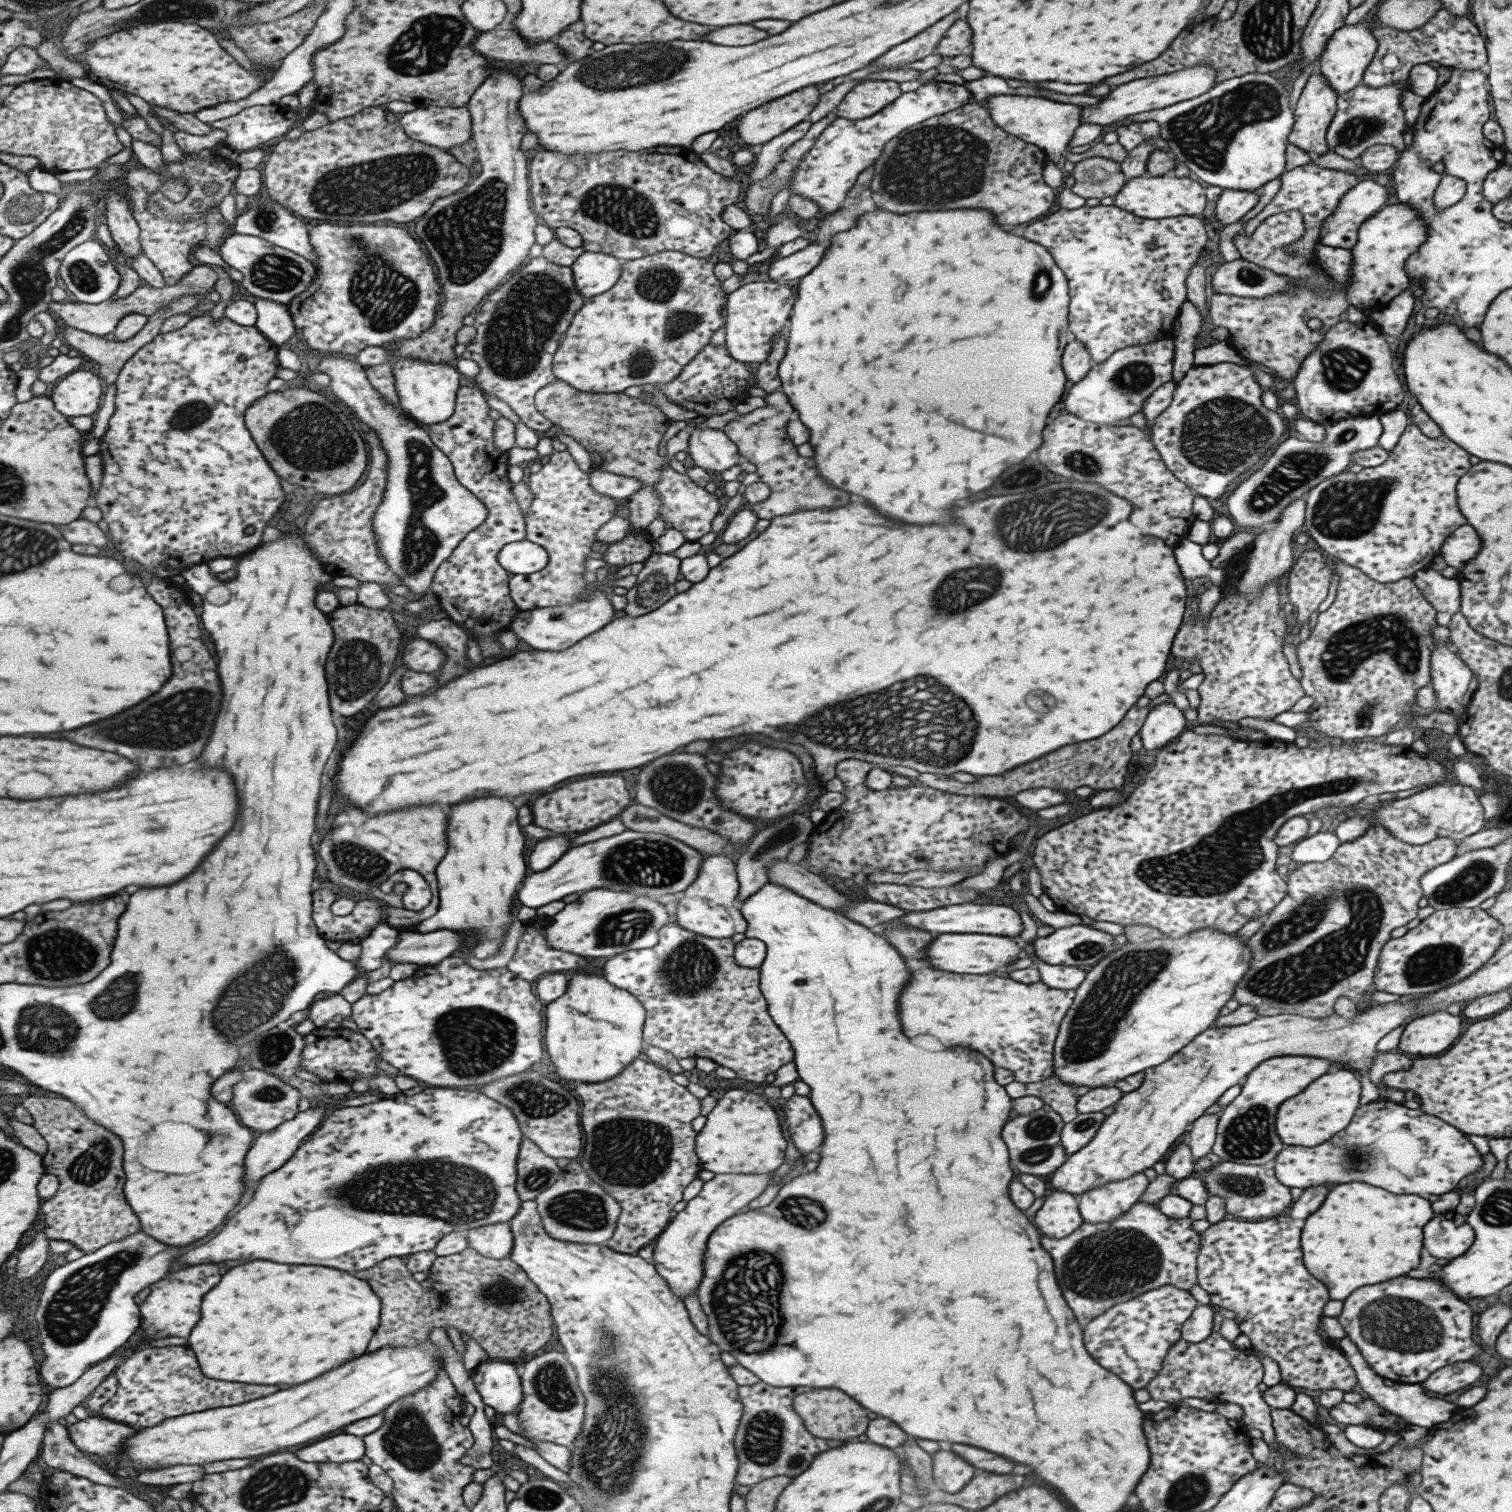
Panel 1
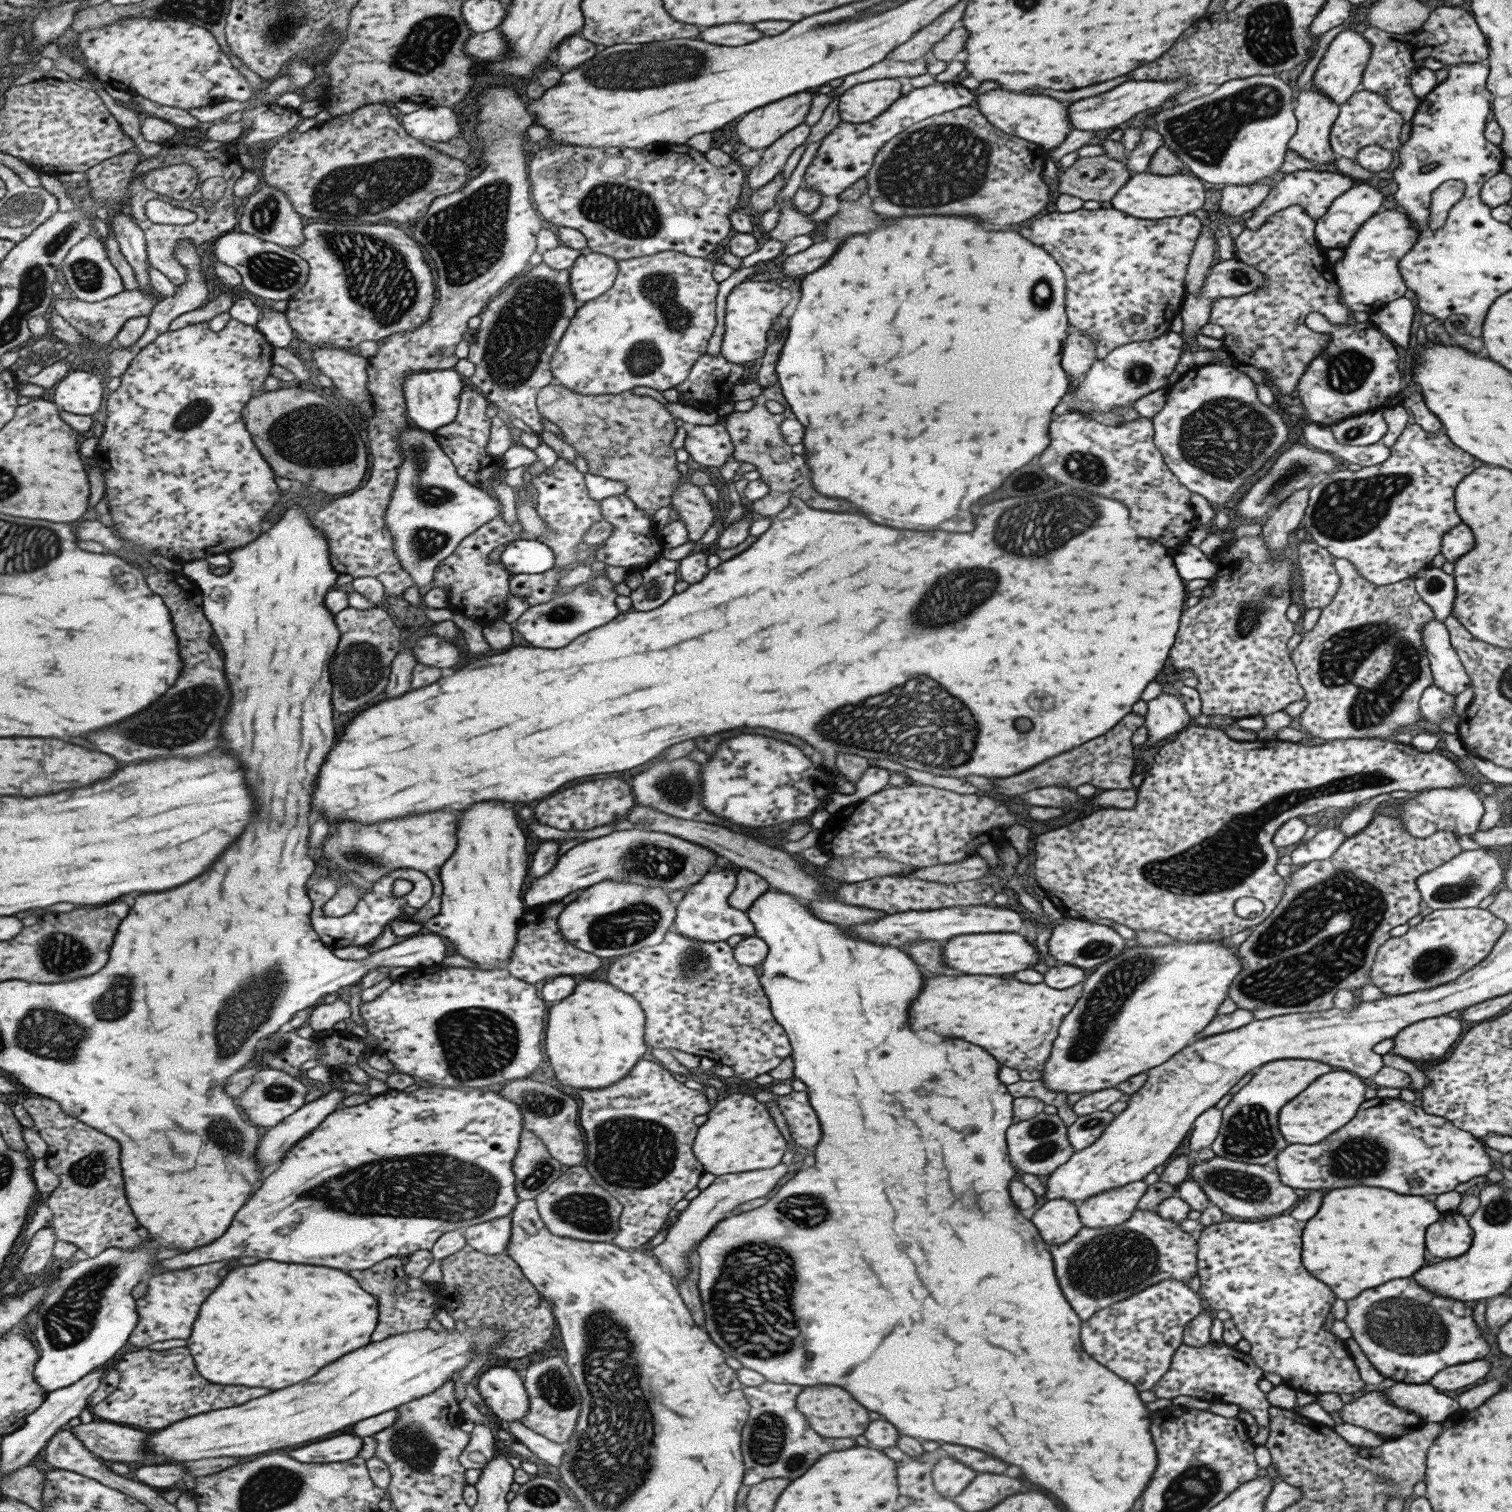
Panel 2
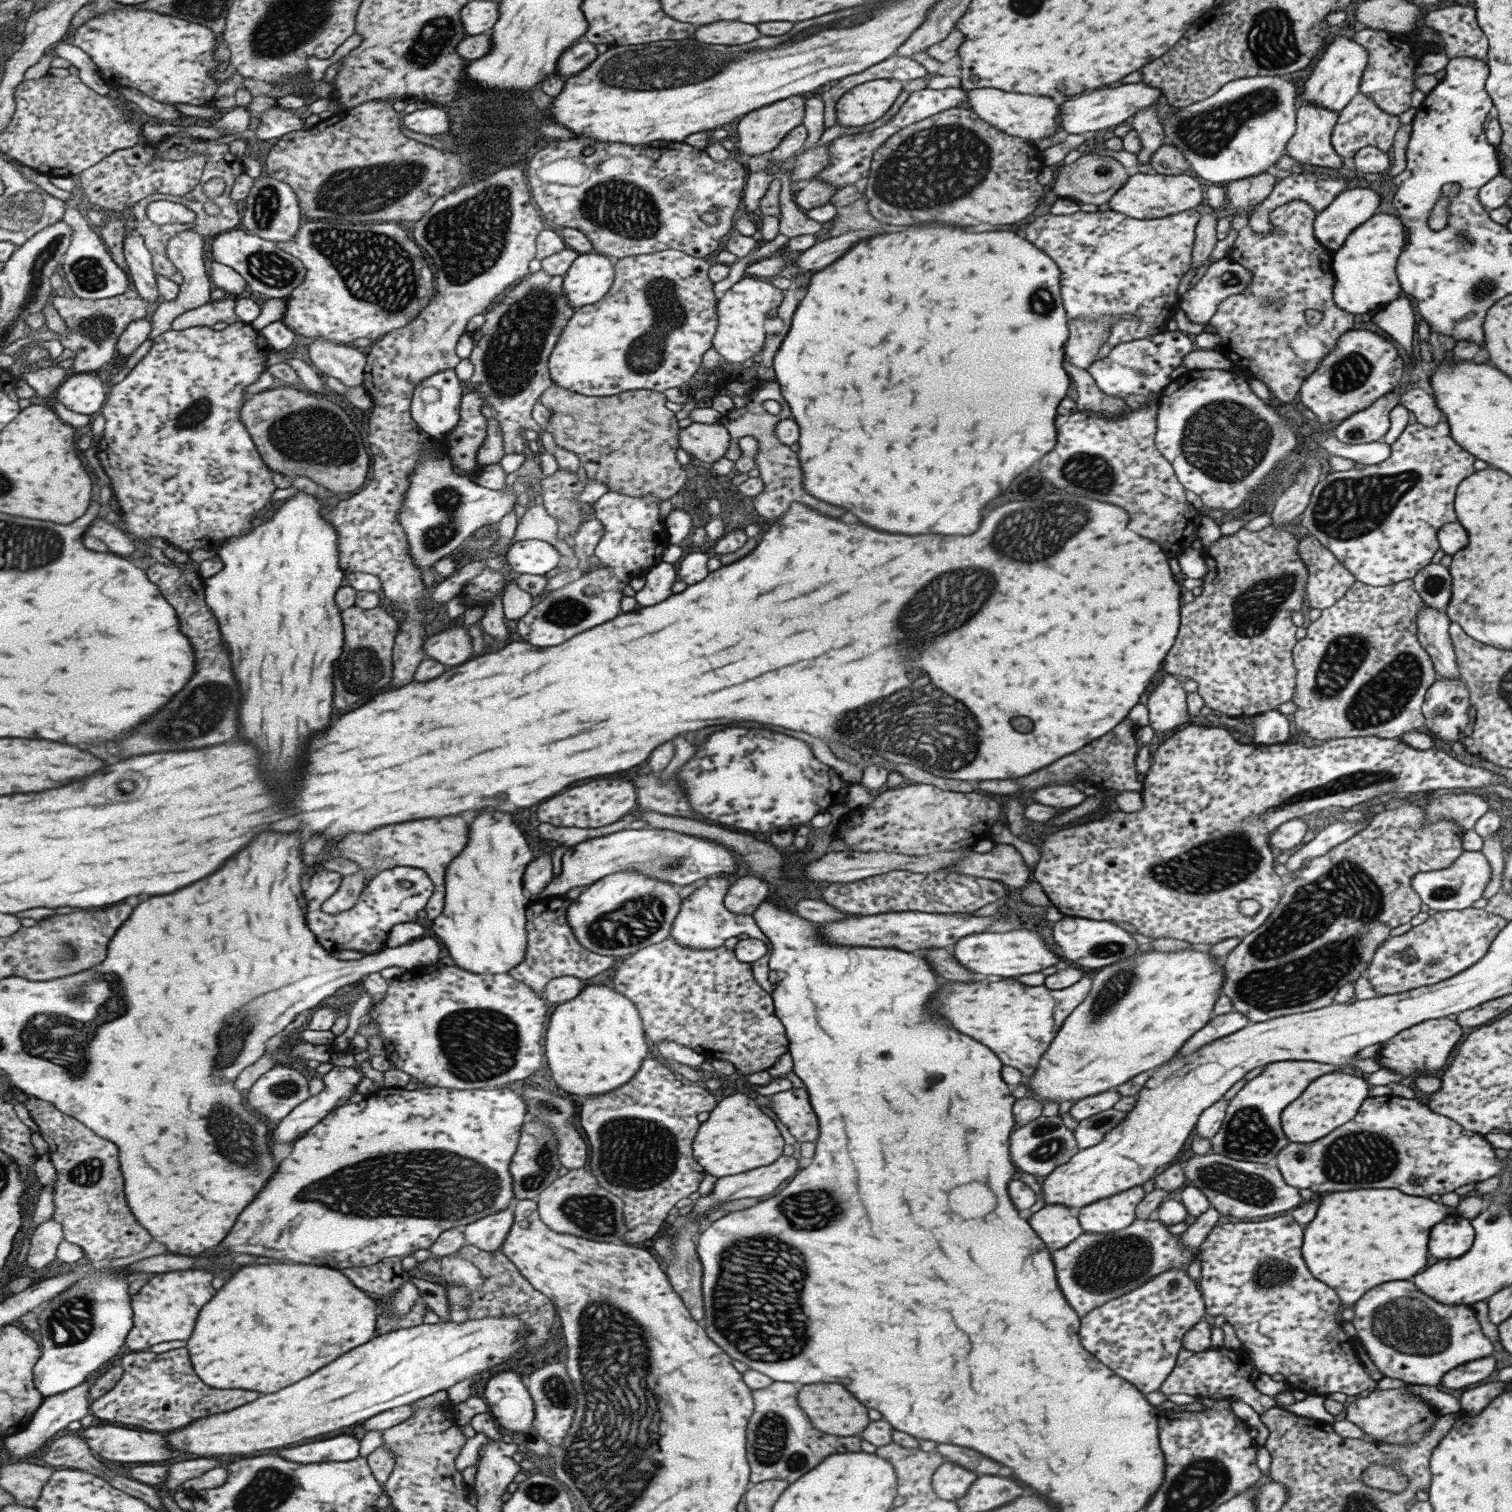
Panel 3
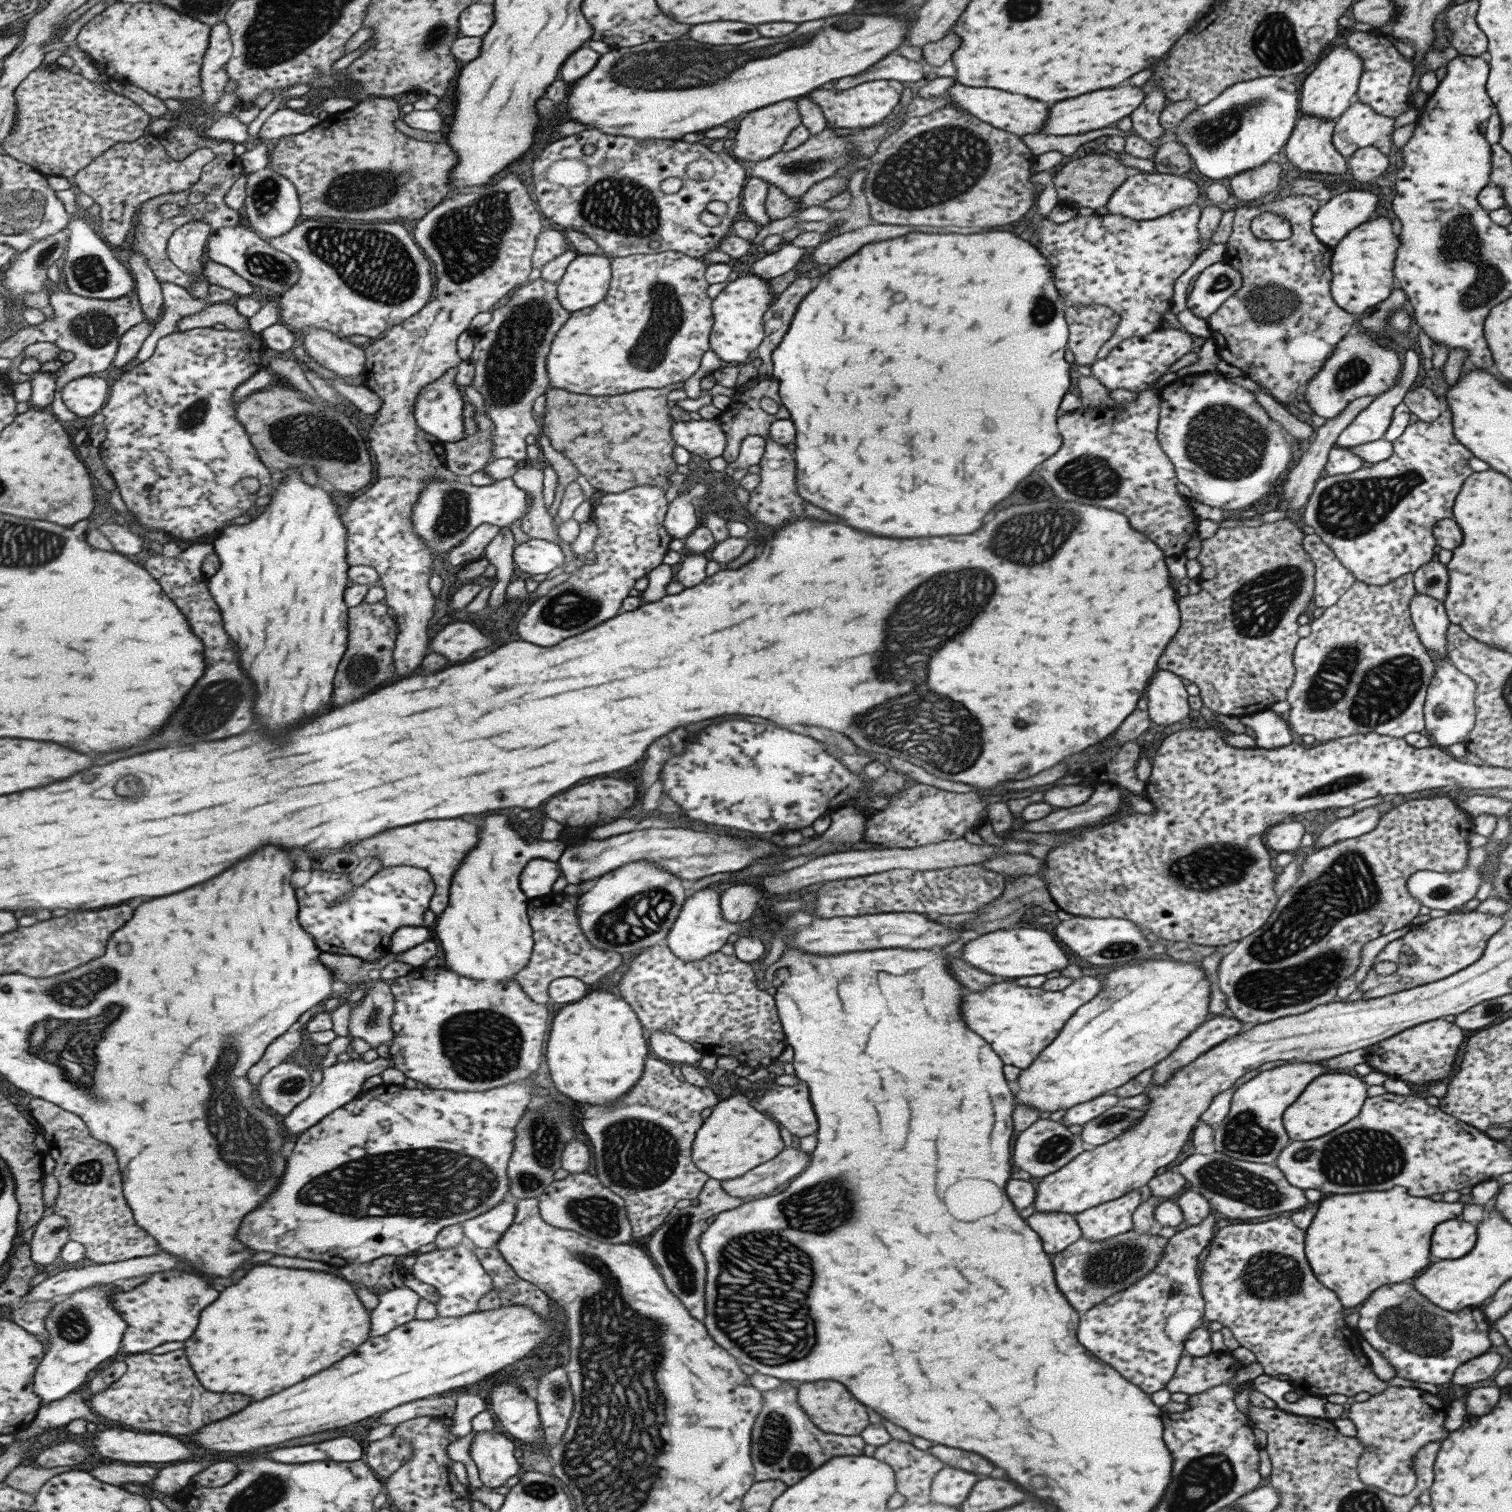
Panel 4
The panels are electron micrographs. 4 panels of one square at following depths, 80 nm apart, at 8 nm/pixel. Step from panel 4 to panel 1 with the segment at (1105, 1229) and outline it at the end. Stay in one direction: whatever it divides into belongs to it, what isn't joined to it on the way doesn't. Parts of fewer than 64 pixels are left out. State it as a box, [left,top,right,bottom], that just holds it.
[1077,1173,1147,1224]

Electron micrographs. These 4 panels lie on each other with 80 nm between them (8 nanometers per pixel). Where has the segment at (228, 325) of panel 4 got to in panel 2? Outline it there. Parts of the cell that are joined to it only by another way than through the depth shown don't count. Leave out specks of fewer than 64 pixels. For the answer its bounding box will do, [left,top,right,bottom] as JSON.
[167,286,233,331]

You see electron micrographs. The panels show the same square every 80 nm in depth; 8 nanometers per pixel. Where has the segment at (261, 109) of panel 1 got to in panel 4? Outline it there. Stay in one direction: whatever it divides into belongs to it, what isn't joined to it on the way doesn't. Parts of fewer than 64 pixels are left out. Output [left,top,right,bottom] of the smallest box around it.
[259,108,324,139]

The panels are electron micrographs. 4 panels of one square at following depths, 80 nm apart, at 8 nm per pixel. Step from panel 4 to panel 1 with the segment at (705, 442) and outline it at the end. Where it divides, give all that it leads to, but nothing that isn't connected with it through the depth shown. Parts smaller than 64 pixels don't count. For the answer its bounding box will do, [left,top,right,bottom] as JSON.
[685,429,743,473]

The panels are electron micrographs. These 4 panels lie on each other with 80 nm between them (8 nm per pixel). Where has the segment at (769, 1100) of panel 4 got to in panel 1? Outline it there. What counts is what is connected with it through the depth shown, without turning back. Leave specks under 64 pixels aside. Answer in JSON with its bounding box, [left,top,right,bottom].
[780,1093,824,1154]

